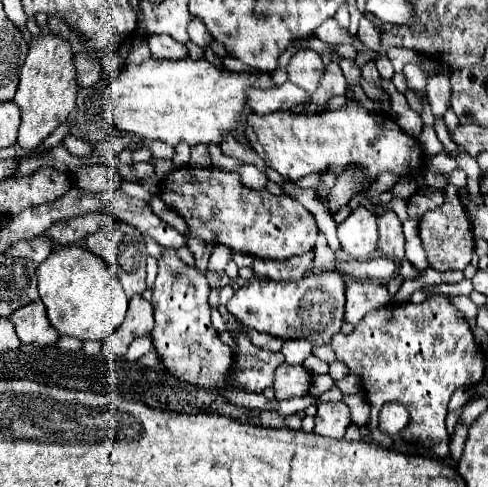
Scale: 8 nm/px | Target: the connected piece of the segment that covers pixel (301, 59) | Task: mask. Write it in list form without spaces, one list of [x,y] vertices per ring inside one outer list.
[[[300,49],[296,55],[292,55],[288,67],[288,79],[308,91],[310,95],[316,91],[320,77],[324,75],[324,63],[316,51]]]

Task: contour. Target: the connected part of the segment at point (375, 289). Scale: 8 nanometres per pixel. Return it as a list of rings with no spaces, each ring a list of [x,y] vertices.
[[[348,281],[346,285],[346,321],[356,325],[368,311],[386,307],[392,297],[382,281]]]

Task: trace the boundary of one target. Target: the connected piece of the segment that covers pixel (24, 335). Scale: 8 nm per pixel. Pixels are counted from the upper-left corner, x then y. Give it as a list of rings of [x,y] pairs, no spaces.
[[[34,301],[16,313],[8,317],[14,327],[16,335],[22,341],[22,345],[34,345],[34,347],[52,347],[58,343],[60,335],[50,325],[46,317],[46,307],[42,301]]]

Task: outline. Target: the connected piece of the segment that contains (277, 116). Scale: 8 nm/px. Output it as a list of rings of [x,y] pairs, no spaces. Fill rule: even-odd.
[[[350,101],[342,109],[316,115],[294,115],[292,111],[274,111],[268,115],[250,113],[244,121],[244,135],[266,165],[288,181],[324,171],[340,175],[348,163],[358,163],[368,179],[376,179],[386,171],[406,175],[418,171],[422,165],[422,153],[414,137],[408,137],[392,117],[370,113],[356,101]]]

